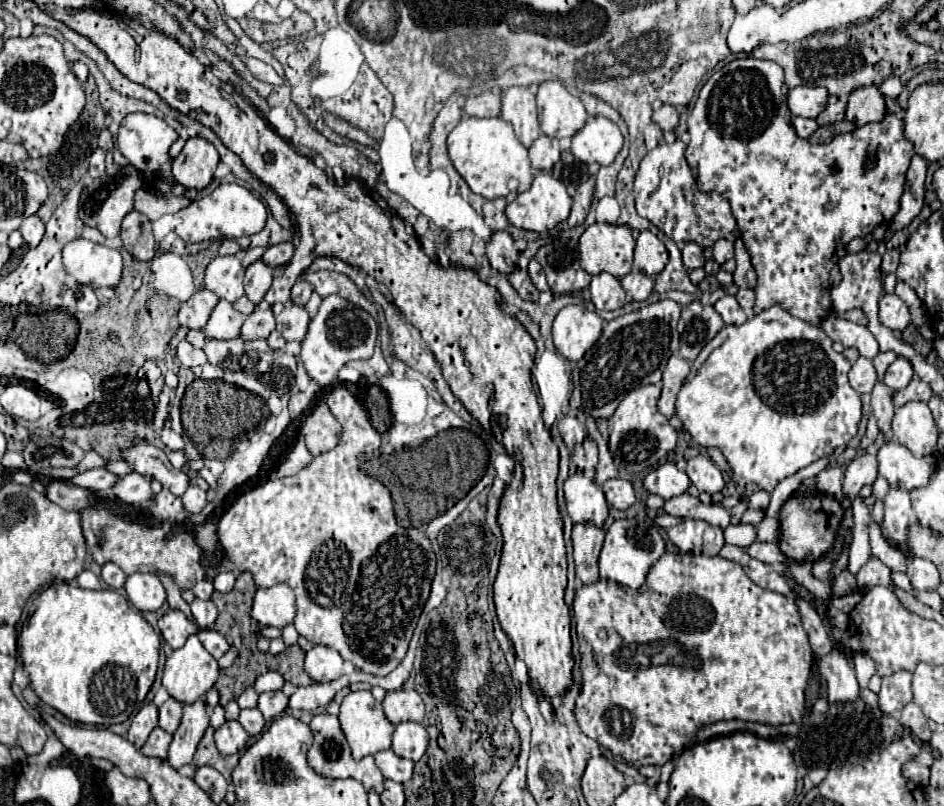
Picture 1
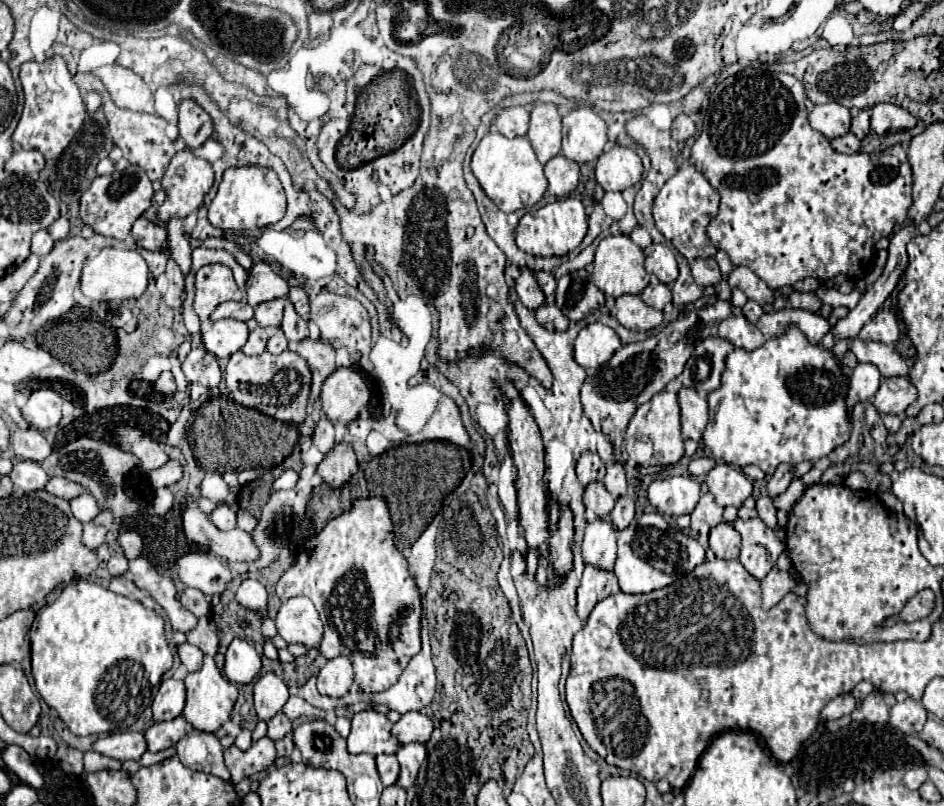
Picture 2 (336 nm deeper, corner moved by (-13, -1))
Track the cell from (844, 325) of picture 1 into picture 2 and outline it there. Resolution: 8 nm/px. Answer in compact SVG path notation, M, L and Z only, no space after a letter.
M856 337L852 339L850 351L858 357L860 363L874 363L884 377L896 377L908 373L906 361L892 345L878 341L862 341Z

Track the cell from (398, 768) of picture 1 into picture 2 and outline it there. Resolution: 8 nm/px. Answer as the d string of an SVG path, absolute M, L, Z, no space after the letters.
M380 755L376 757L376 765L378 765L378 773L382 783L388 785L396 785L398 777L400 777L400 765L396 761L396 755Z

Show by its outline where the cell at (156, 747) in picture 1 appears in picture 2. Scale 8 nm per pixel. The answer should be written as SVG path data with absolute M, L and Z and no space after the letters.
M136 731L110 733L104 739L100 737L98 741L94 741L92 749L118 761L128 761L128 759L140 761L140 757L148 751L144 733L136 733Z

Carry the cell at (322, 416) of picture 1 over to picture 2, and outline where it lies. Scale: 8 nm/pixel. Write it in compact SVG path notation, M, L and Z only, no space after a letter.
M336 443L318 465L318 475L334 489L342 487L358 469L354 449L348 443Z

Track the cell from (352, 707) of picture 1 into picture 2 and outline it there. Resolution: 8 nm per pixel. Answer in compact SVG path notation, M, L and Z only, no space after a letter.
M360 711L352 717L352 731L348 735L348 751L370 753L370 755L388 755L396 753L400 743L390 733L392 721L378 711Z

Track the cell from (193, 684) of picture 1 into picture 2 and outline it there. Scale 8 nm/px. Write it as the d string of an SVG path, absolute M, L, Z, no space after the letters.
M212 655L204 657L202 669L188 673L188 677L184 679L184 685L186 685L186 707L184 707L186 721L198 731L208 731L208 733L218 731L222 727L222 723L228 721L230 711L236 703L236 697L238 697L236 685L222 675L222 671L218 669Z

